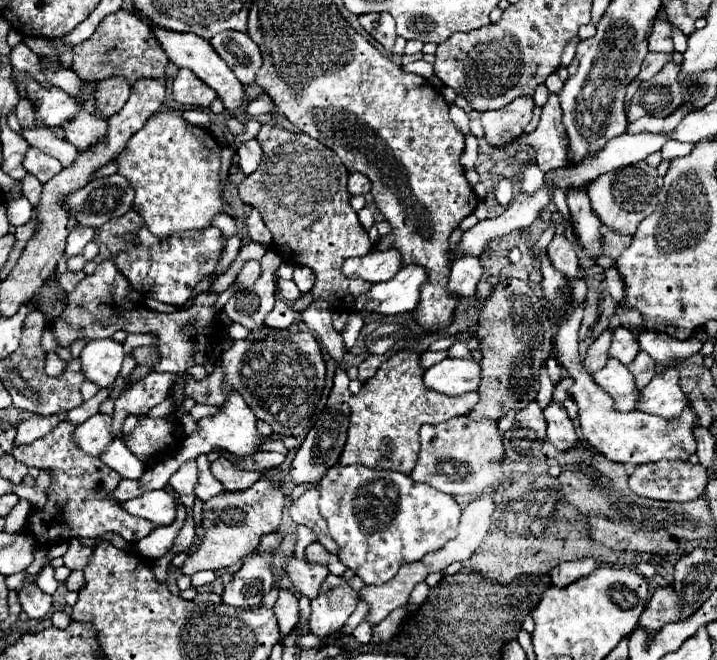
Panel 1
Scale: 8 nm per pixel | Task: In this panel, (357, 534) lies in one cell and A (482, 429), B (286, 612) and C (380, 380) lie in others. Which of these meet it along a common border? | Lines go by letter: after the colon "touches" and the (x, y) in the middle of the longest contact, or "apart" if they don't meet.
A: touches (430, 485)
B: apart
C: touches (374, 468)

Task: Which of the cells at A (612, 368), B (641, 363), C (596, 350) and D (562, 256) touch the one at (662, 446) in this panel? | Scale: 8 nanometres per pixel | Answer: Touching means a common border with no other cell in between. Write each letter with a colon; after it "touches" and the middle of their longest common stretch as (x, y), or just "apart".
A: touches (609, 397)
B: apart
C: touches (584, 368)
D: touches (555, 267)

